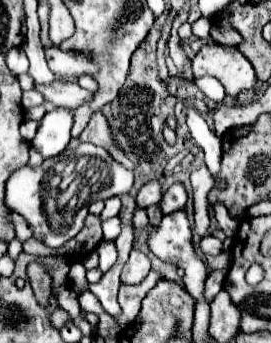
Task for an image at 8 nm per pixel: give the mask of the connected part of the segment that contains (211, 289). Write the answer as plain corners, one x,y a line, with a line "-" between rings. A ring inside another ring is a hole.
210,271
208,279
206,279
206,287
204,287
204,299
210,303
214,299
214,295
222,289
222,285
224,285
224,273

